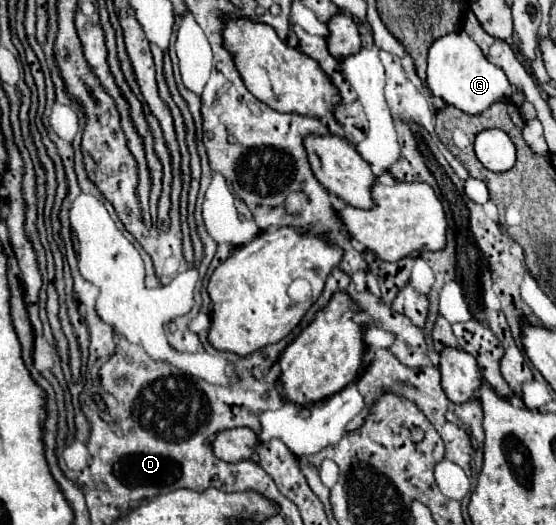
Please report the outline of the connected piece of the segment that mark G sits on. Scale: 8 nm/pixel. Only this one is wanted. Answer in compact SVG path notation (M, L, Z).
M466 31L448 33L434 41L428 53L428 87L436 97L444 103L468 113L478 115L484 113L490 105L504 101L512 95L510 81L506 73L490 63L482 49L474 43L474 39Z

